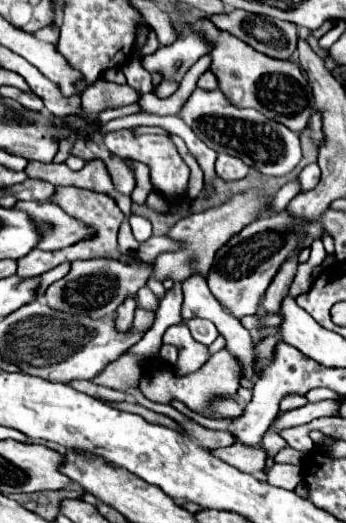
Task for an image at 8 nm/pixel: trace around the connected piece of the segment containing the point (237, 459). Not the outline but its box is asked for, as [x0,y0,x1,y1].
[210,441,266,475]

